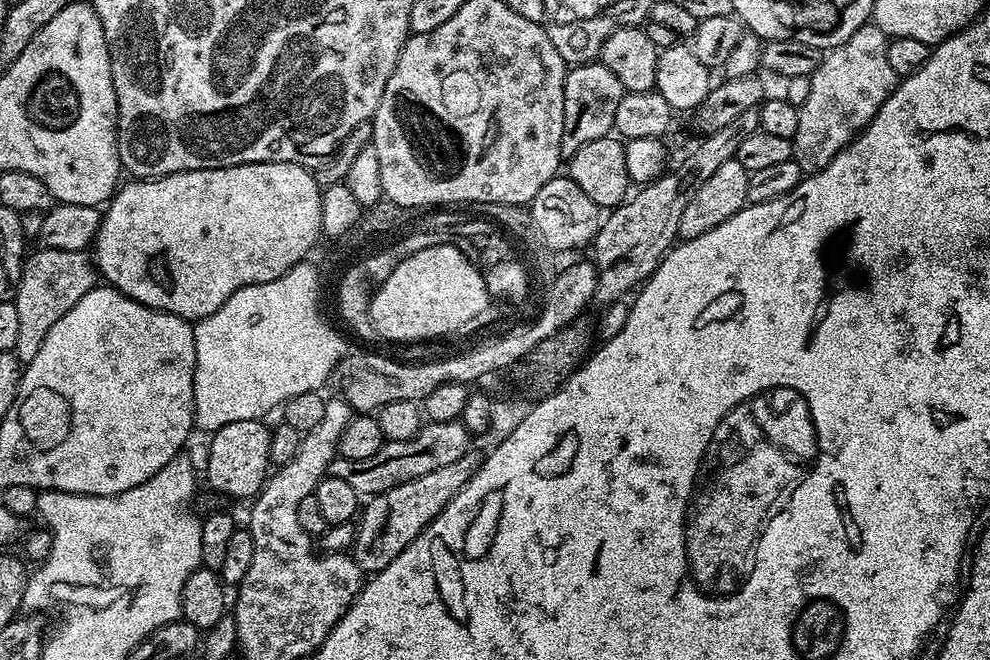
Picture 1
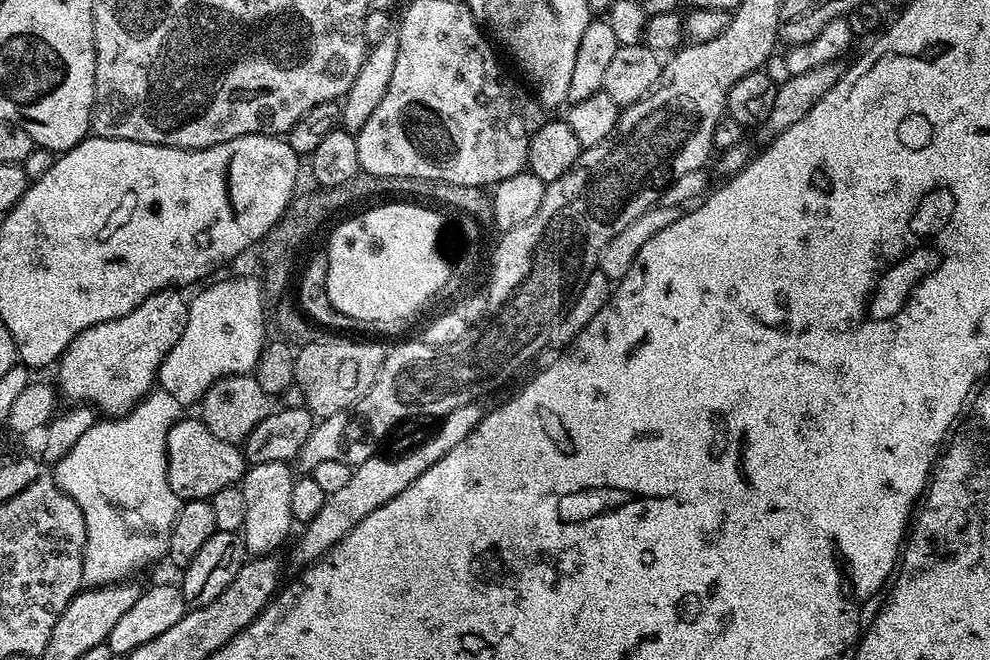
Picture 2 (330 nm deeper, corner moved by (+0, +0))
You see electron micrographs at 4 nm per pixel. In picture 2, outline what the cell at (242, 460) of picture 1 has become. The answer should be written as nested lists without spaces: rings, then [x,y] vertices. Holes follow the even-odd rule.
[[[183,418],[177,421],[168,438],[168,481],[170,490],[179,500],[211,500],[218,490],[226,490],[231,484],[239,485],[244,479],[246,461],[237,445],[222,442],[222,438],[210,434],[199,418]]]

